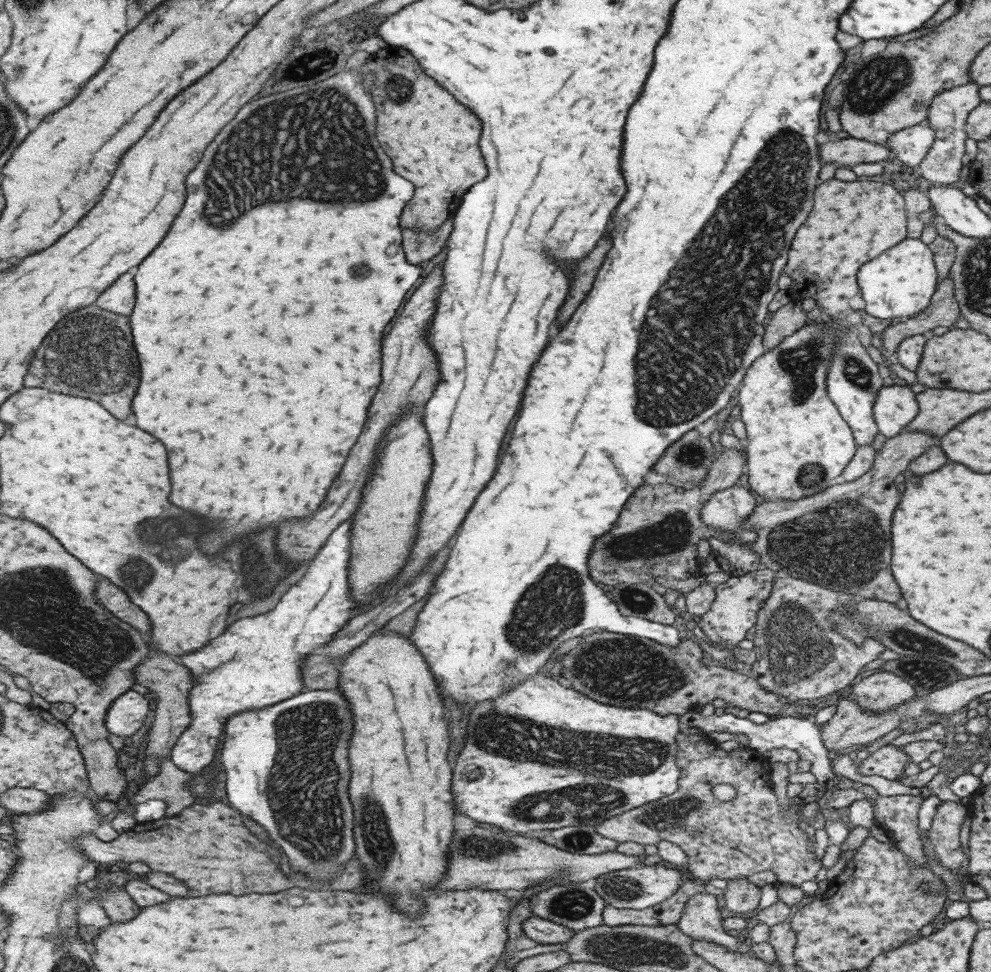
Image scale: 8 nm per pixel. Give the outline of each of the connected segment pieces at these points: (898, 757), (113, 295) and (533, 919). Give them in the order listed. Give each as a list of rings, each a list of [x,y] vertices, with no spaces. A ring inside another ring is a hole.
[[[884,745],[872,754],[869,754],[869,757],[865,760],[859,761],[857,773],[863,776],[883,776],[887,780],[899,780],[903,777],[902,772],[907,761],[911,761],[910,758],[903,751],[899,751],[899,748]]]
[[[132,270],[120,276],[115,284],[101,294],[94,304],[115,314],[131,316],[133,308],[135,308],[135,300],[137,300],[136,292],[134,270]]]
[[[533,914],[522,924],[523,933],[538,944],[565,944],[571,940],[577,930],[542,919]]]

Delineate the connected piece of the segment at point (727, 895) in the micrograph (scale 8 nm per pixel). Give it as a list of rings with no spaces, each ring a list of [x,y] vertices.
[[[735,877],[726,880],[722,896],[725,910],[732,911],[734,915],[738,916],[750,916],[759,902],[759,887],[749,882],[747,877]]]

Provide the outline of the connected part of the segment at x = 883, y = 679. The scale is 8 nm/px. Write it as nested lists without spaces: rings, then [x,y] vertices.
[[[880,670],[857,682],[850,694],[865,713],[873,715],[899,707],[901,703],[907,703],[916,696],[904,679]]]

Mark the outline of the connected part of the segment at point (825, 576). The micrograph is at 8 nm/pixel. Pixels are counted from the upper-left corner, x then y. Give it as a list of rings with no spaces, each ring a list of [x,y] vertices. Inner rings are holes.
[[[903,430],[896,437],[886,439],[876,450],[868,472],[851,482],[834,481],[827,488],[797,500],[764,500],[755,505],[752,513],[742,522],[742,528],[755,532],[756,539],[750,548],[760,556],[761,567],[772,570],[777,576],[801,579],[835,592],[853,594],[859,599],[895,604],[901,594],[889,572],[889,522],[900,493],[892,480],[907,469],[910,461],[933,445],[939,445],[933,434]]]

